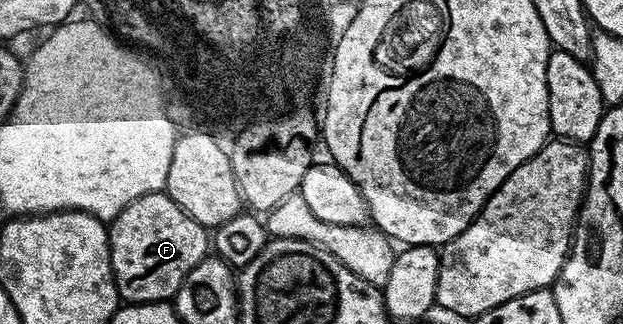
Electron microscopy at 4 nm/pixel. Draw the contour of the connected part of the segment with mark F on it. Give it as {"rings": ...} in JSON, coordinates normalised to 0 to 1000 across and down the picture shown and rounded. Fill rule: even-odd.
{"rings":[[[265,593],[233,599],[175,688],[177,824],[197,935],[263,932],[278,923],[289,877],[332,793],[340,747],[332,701],[302,667]]]}

